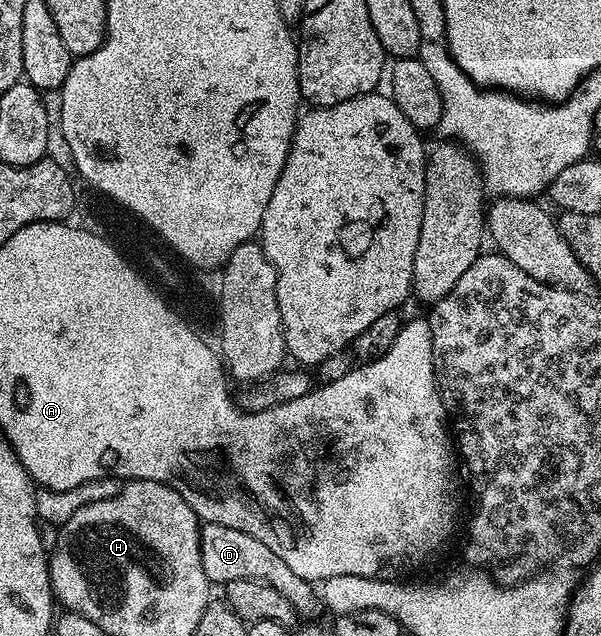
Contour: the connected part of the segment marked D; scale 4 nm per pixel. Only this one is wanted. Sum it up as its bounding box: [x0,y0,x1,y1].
[200,524,322,618]

